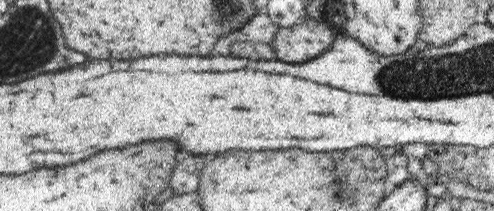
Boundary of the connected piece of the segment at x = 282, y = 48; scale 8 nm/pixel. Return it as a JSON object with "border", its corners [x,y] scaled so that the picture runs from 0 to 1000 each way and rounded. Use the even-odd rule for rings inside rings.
{"border":[[[623,95],[583,133],[567,133],[545,218],[565,289],[617,299],[662,242],[684,156],[658,95]]]}

